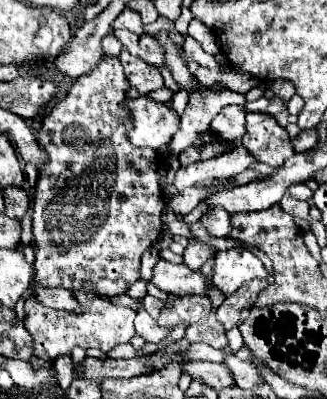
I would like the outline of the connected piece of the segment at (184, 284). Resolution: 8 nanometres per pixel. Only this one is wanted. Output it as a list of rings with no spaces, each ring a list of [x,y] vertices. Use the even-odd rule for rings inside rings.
[[[164,259],[154,265],[150,283],[176,297],[206,295],[206,279],[202,273],[190,273],[186,265],[172,265]]]

